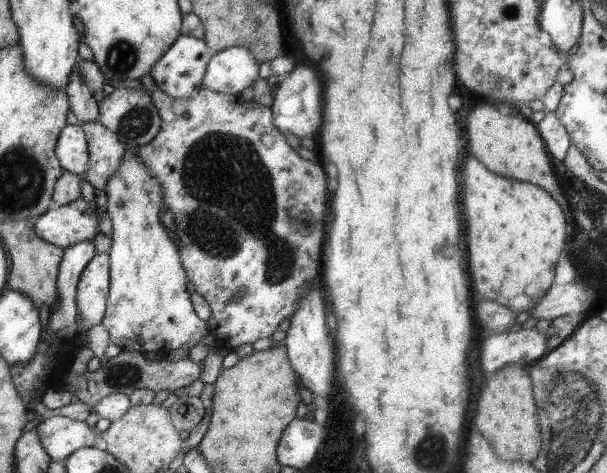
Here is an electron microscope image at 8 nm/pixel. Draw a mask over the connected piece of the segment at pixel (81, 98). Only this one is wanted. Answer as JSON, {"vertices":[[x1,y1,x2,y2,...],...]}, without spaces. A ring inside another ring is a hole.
{"vertices":[[77,62,73,64,73,70,71,70,64,88,68,98,69,111,73,112,79,124,93,122,93,120,98,120,98,102,93,98,91,90,79,78,79,74,75,72,75,66,77,66]]}

